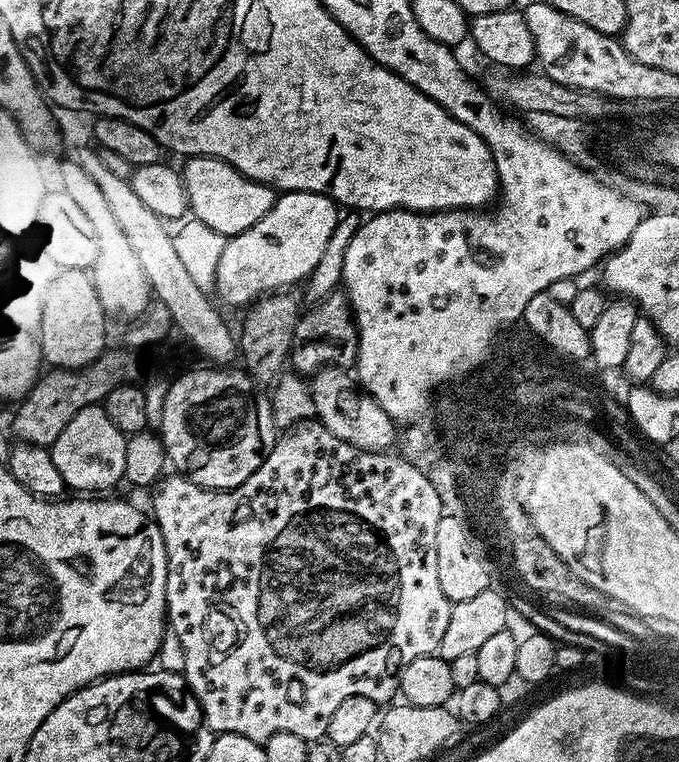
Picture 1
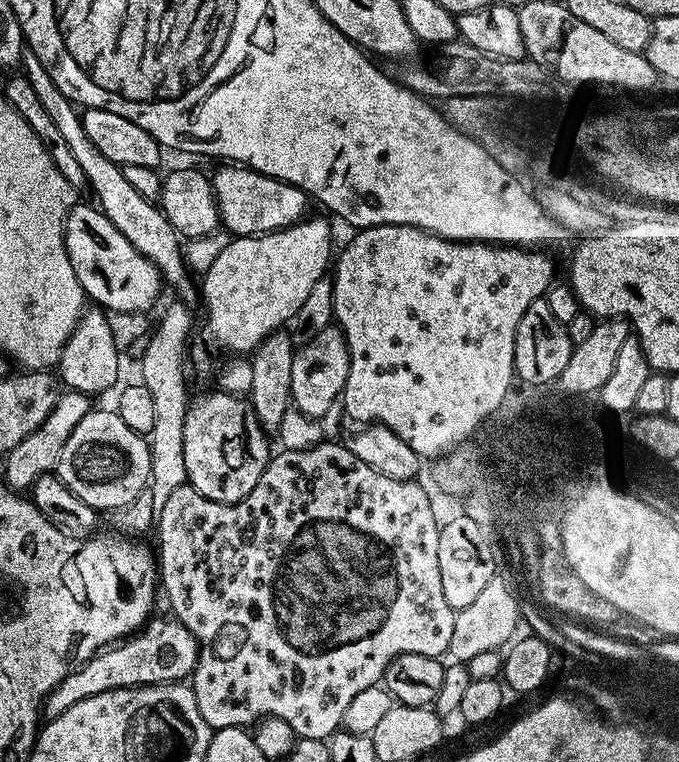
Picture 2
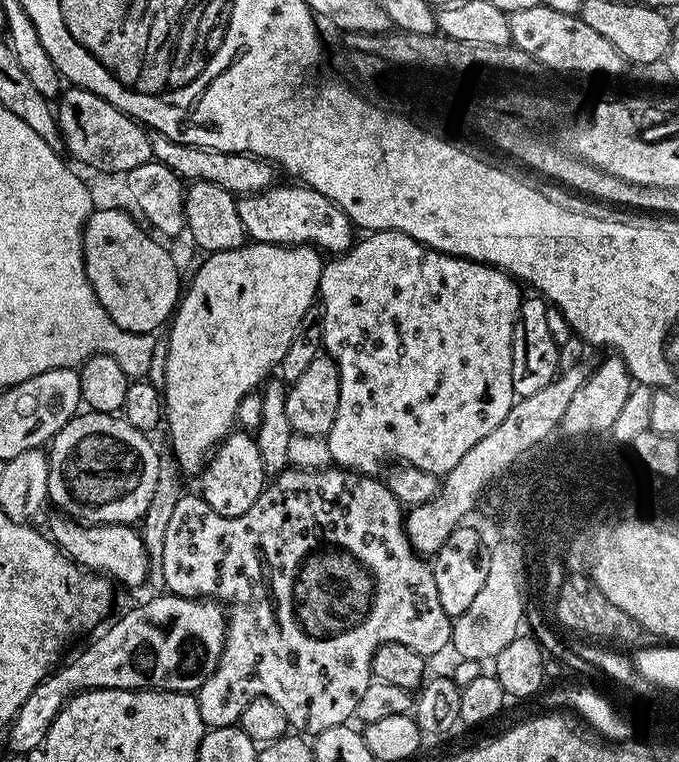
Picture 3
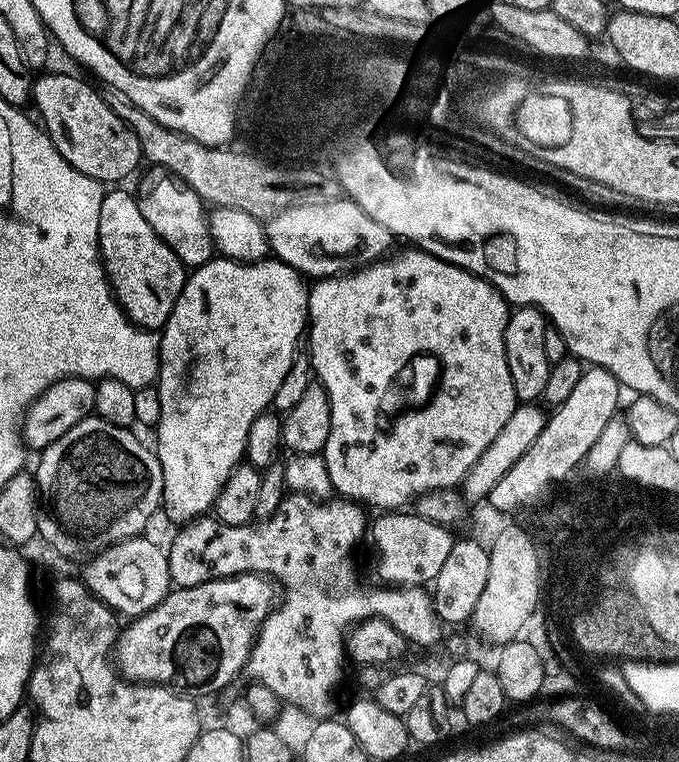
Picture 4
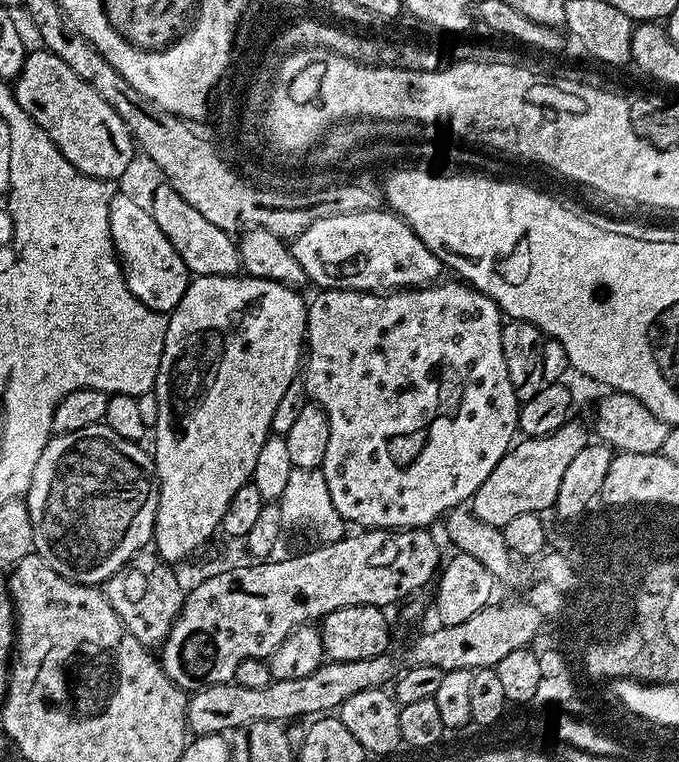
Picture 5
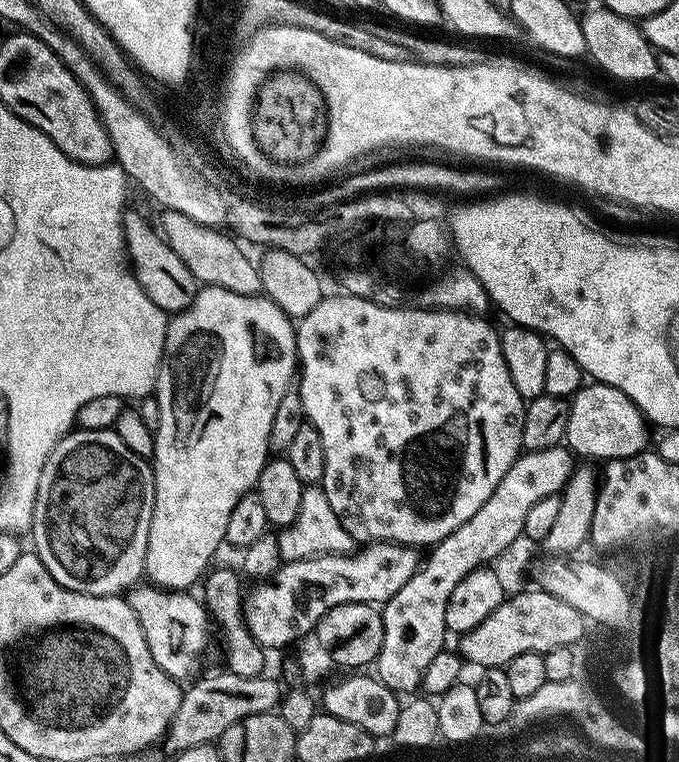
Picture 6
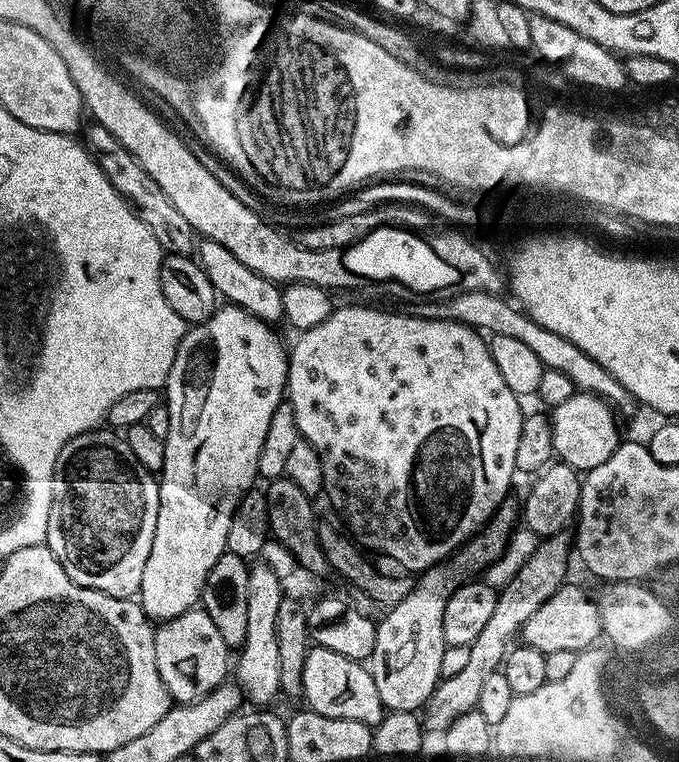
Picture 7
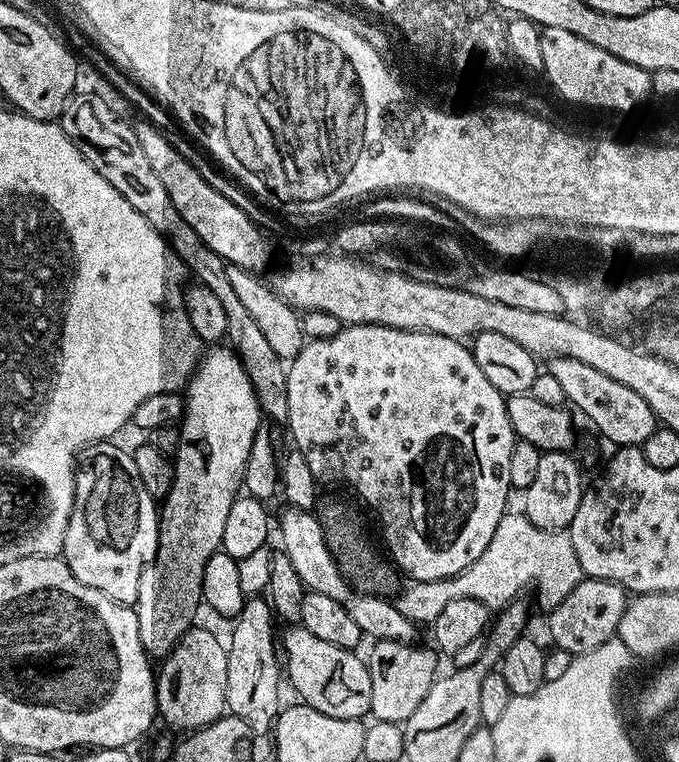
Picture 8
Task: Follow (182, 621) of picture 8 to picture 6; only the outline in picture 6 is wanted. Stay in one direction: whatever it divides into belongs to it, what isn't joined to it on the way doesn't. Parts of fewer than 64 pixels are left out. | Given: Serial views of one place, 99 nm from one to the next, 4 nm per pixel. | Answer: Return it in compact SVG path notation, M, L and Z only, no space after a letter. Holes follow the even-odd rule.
M204 286L197 291L190 307L175 313L169 319L164 360L160 363L160 373L154 389L158 410L162 410L162 414L158 417L158 430L154 434L156 445L150 460L156 493L154 494L154 514L150 522L150 538L146 542L146 558L144 559L144 576L157 588L188 590L191 589L191 584L199 585L202 577L209 571L213 563L211 562L212 555L224 544L226 526L230 523L230 514L235 504L238 503L238 498L242 498L246 493L255 489L258 474L262 474L265 464L270 459L268 443L274 413L278 411L278 402L282 402L282 394L286 394L286 390L293 387L297 372L296 324L269 296L263 294L247 296L234 294L234 290L222 290L218 286Z

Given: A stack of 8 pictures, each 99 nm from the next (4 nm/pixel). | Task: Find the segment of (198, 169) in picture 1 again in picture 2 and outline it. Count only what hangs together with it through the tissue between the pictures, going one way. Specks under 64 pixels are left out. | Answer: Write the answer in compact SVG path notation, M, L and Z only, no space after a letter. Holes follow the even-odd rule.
M228 162L220 167L224 168L211 173L210 179L220 211L220 223L233 237L277 232L280 228L289 228L290 225L305 219L310 200L301 188L287 184L284 180L275 180L235 162Z

